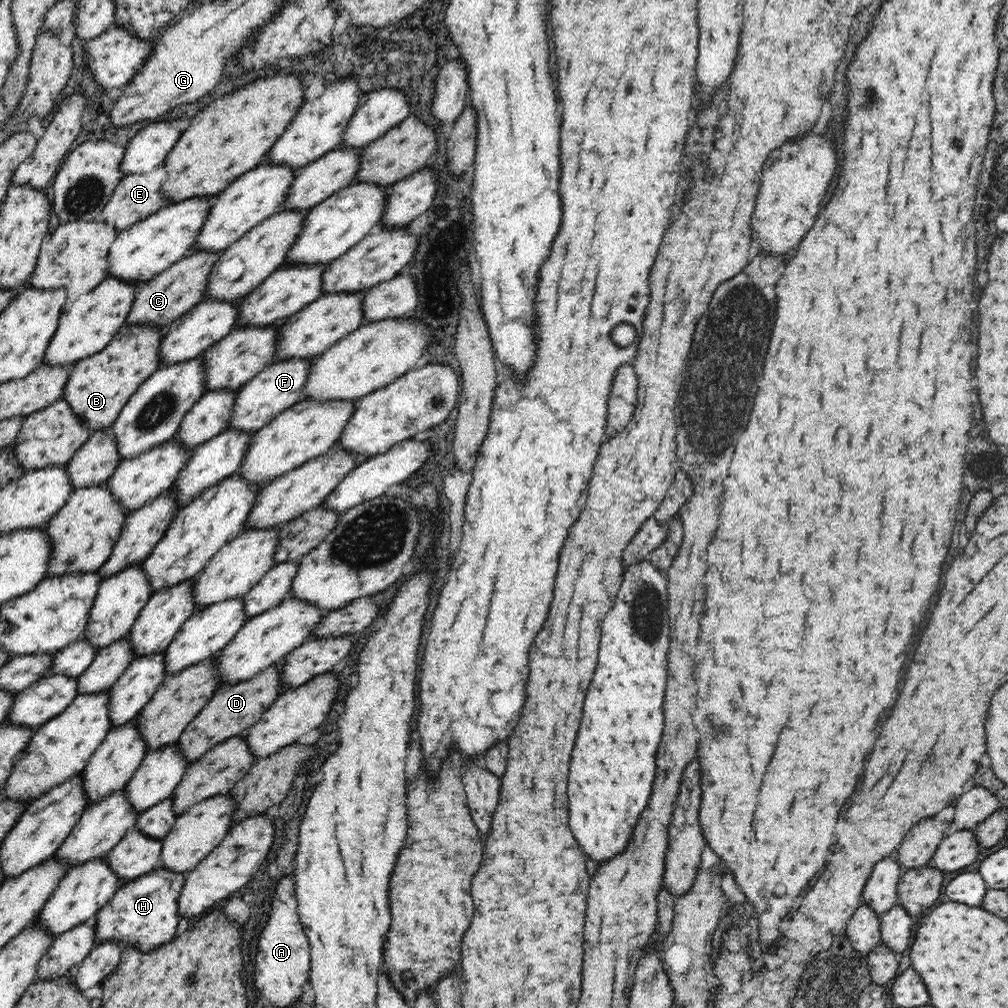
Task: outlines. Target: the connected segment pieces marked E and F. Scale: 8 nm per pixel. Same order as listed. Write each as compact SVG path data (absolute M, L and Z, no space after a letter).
M164 164L147 174L127 174L104 206L102 221L114 223L121 231L160 210L168 203L168 197L162 191L166 180L168 173Z
M317 357L276 359L264 368L263 372L244 384L236 400L235 412L230 418L230 427L256 433L269 424L275 416L305 399L307 396L305 388L311 376L311 367L315 364Z

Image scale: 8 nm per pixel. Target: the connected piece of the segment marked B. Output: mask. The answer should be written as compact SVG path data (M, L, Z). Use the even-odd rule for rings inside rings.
M125 323L100 352L76 361L63 398L73 405L76 415L80 415L92 431L111 428L138 388L162 367L160 346L166 327Z

